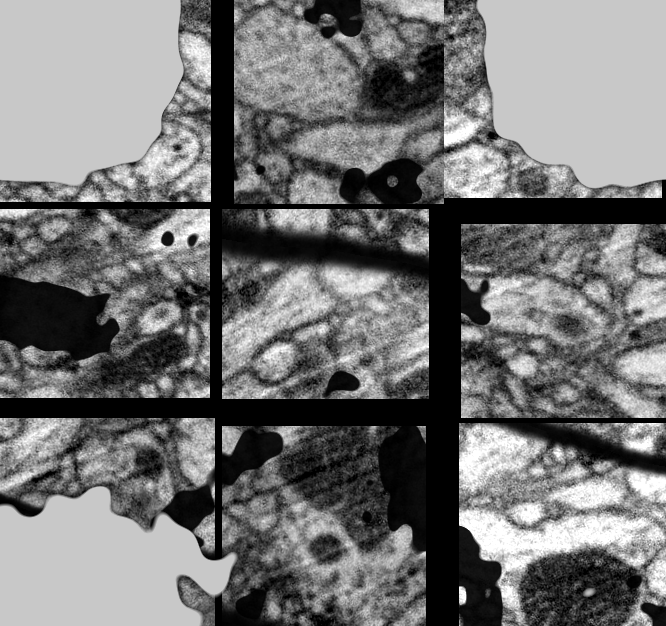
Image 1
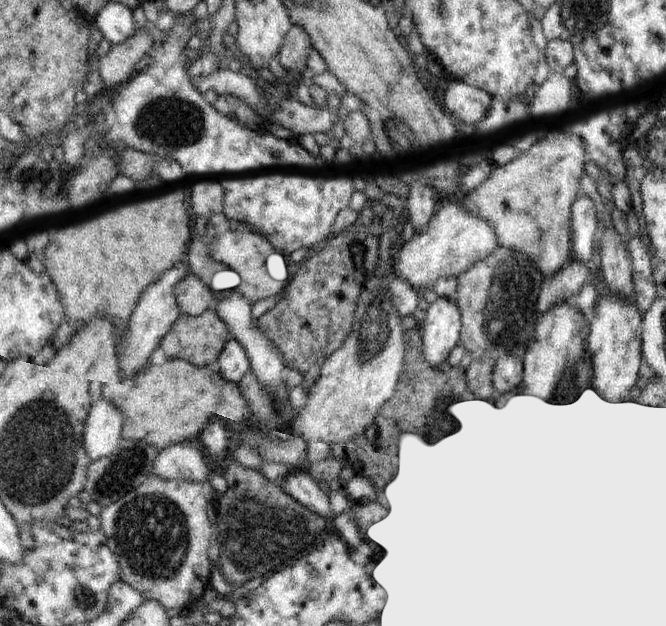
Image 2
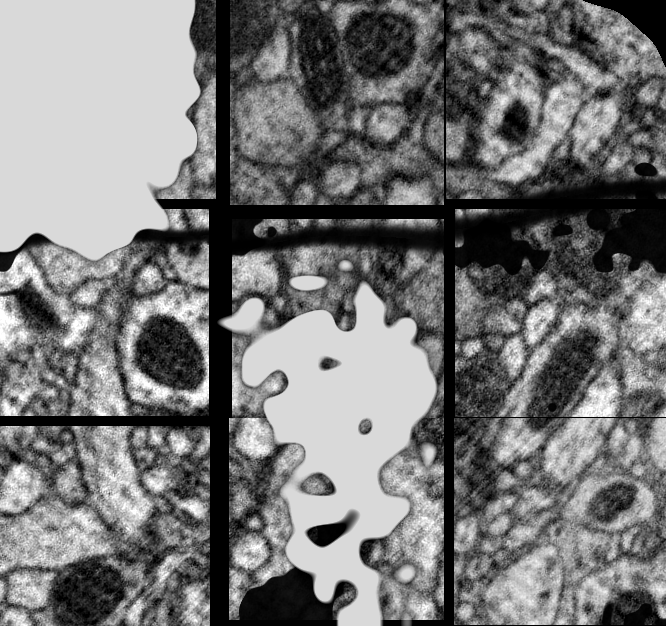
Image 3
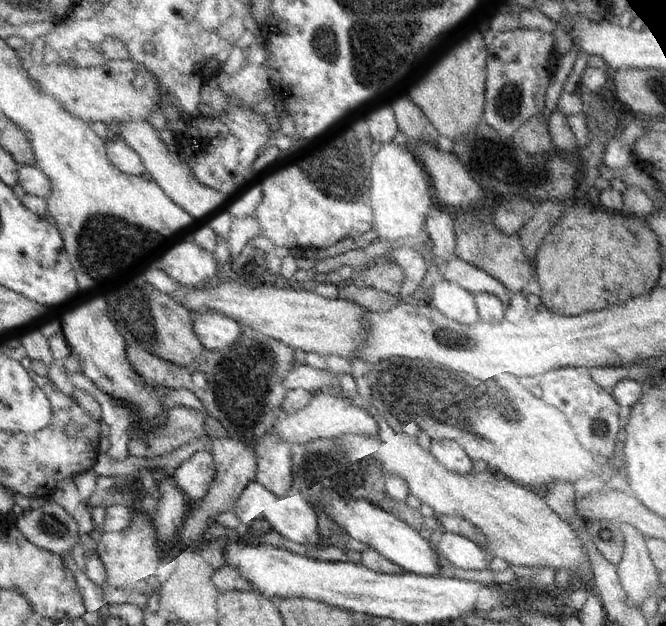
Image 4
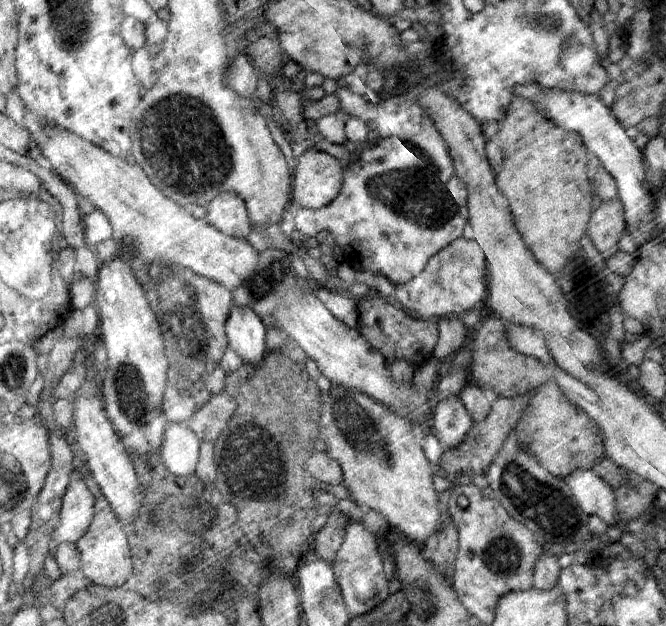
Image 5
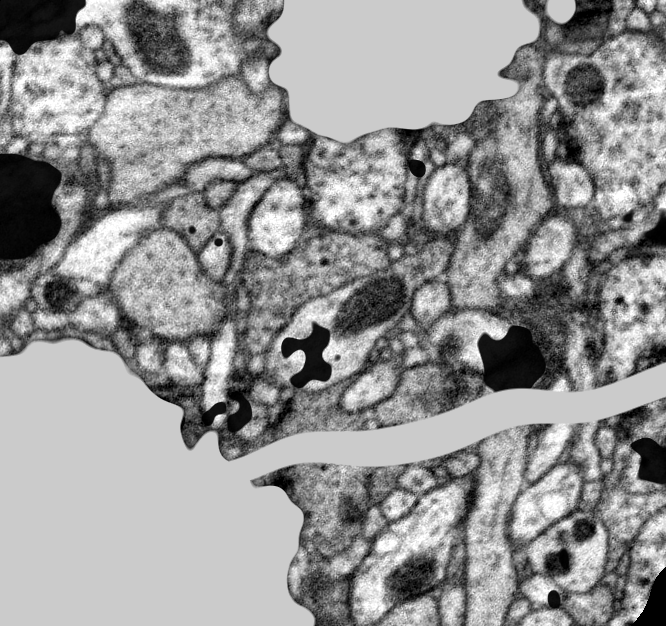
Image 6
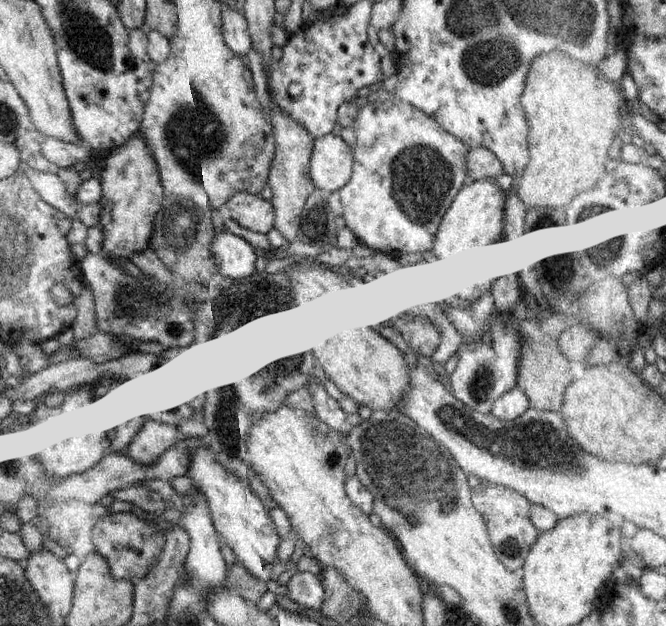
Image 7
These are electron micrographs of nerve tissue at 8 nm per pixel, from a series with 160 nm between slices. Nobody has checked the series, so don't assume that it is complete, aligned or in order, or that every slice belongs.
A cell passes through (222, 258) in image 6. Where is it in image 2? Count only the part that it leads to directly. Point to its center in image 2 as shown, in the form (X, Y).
(233, 364)

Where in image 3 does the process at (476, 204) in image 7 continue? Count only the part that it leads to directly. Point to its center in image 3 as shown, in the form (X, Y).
(204, 255)

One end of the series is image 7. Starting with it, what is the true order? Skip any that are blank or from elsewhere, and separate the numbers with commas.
7, 4, 1, 5, 3, 2, 6

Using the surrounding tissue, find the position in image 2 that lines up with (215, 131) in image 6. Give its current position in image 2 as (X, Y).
(146, 232)

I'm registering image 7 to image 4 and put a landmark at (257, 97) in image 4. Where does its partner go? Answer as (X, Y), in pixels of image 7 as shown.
(375, 36)

